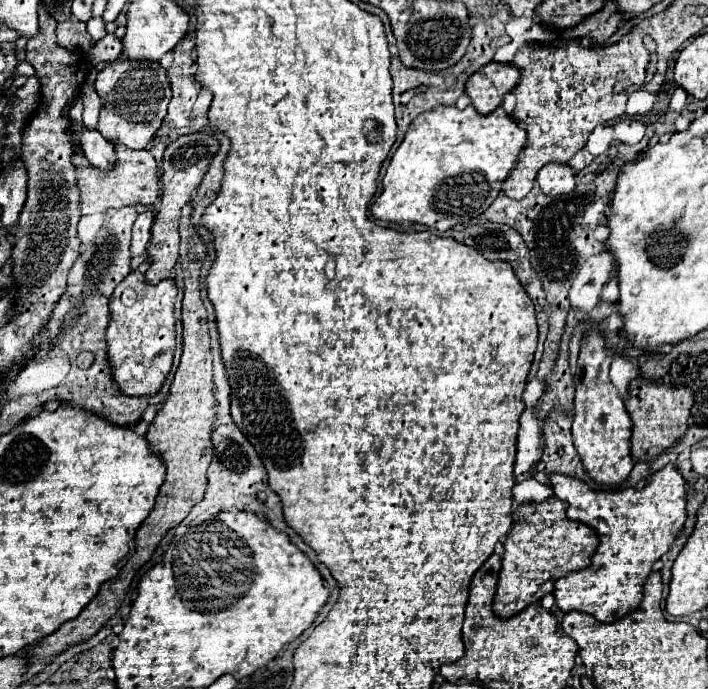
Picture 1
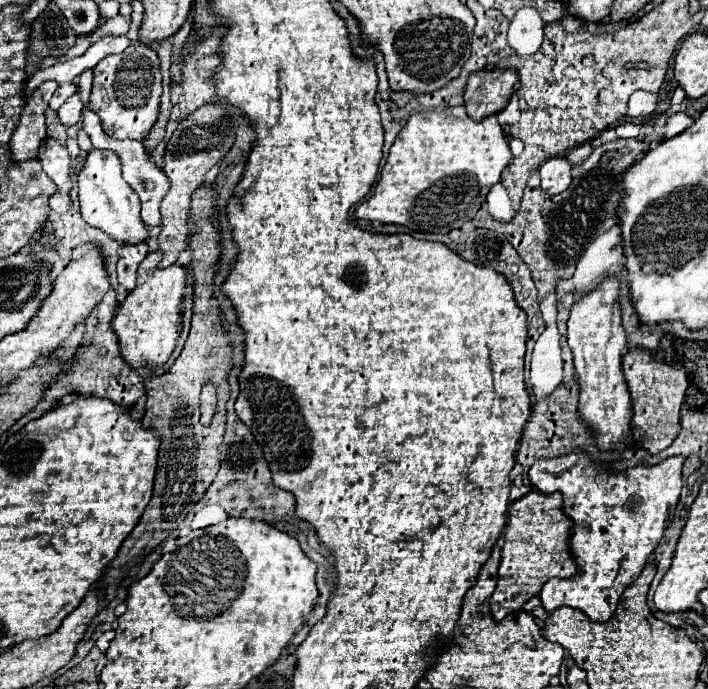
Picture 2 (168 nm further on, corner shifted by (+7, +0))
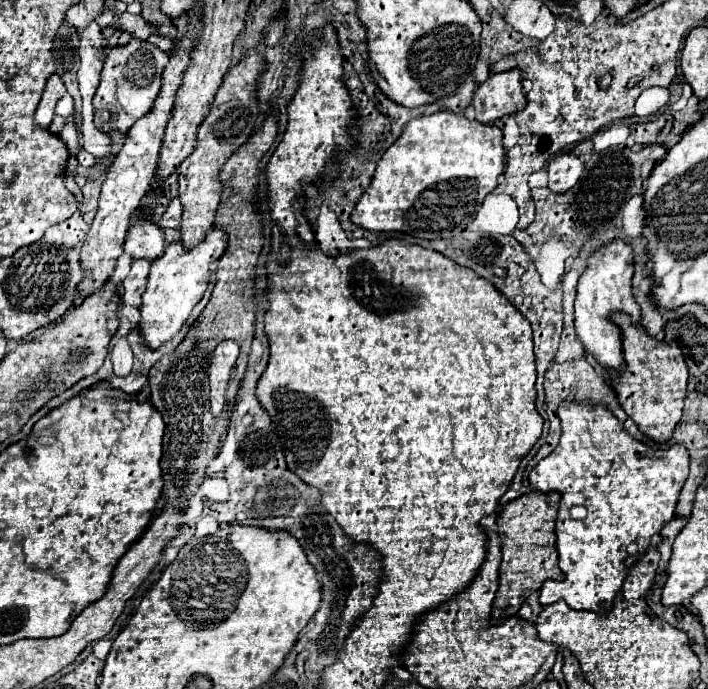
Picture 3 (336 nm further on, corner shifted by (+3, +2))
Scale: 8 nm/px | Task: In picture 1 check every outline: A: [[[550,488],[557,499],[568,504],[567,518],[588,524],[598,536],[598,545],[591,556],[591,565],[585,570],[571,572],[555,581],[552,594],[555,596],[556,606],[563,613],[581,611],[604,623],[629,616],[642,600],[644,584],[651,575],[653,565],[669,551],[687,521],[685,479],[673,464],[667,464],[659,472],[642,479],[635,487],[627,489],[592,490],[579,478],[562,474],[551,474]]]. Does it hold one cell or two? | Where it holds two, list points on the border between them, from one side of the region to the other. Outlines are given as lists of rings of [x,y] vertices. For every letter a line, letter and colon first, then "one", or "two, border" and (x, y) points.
A: one

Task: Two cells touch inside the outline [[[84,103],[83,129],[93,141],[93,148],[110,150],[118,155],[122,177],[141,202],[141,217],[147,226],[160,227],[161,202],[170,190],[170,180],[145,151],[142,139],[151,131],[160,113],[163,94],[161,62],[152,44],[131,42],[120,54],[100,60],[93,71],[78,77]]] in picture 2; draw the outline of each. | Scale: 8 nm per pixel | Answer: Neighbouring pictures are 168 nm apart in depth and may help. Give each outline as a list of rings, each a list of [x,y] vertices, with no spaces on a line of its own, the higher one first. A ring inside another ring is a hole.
[[[131,42],[120,54],[108,55],[93,69],[89,98],[105,134],[118,140],[141,140],[151,131],[160,113],[163,94],[161,62],[152,44]]]
[[[86,70],[86,72],[83,72],[83,74],[78,77],[77,81],[79,82],[82,103],[84,103],[85,106],[83,111],[83,129],[93,141],[93,148],[110,150],[118,155],[122,166],[122,177],[124,177],[125,182],[132,187],[132,190],[136,192],[136,195],[140,199],[142,221],[149,227],[160,227],[162,221],[160,212],[161,202],[170,190],[170,180],[167,178],[163,169],[147,156],[141,140],[118,140],[117,138],[111,138],[108,134],[104,133],[98,115],[95,114],[89,105],[91,86],[93,83],[93,71]]]

